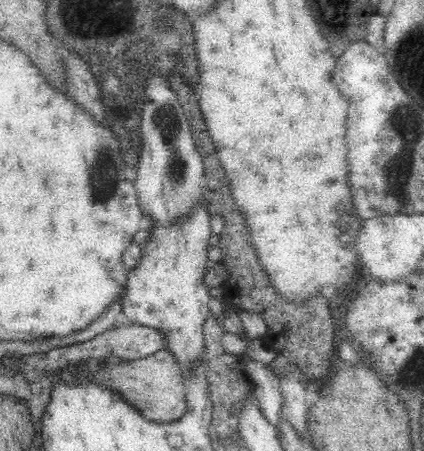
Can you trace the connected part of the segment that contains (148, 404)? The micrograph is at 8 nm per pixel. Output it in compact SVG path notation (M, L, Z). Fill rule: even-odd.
M166 349L152 353L148 357L120 362L99 362L98 367L86 370L86 378L92 382L104 385L104 388L114 390L124 401L134 406L142 417L153 422L166 425L168 422L180 419L187 409L187 382L182 376L182 368L176 358Z

